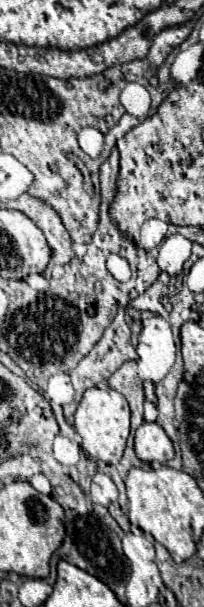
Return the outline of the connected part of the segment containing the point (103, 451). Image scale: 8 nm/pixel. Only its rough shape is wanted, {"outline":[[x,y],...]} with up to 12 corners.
{"outline":[[114,389],[84,391],[74,413],[80,447],[120,463],[131,429]]}

